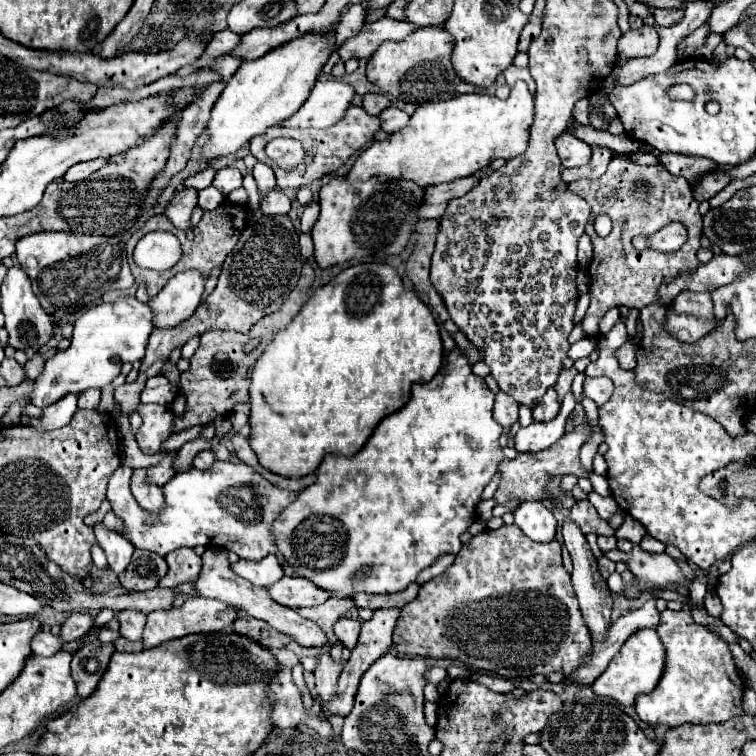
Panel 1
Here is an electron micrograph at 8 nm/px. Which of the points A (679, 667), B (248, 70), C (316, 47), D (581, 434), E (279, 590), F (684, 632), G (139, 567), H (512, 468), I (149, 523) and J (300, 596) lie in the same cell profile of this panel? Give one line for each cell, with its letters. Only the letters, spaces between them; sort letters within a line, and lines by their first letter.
A F
B C
D H
E J
G
I

